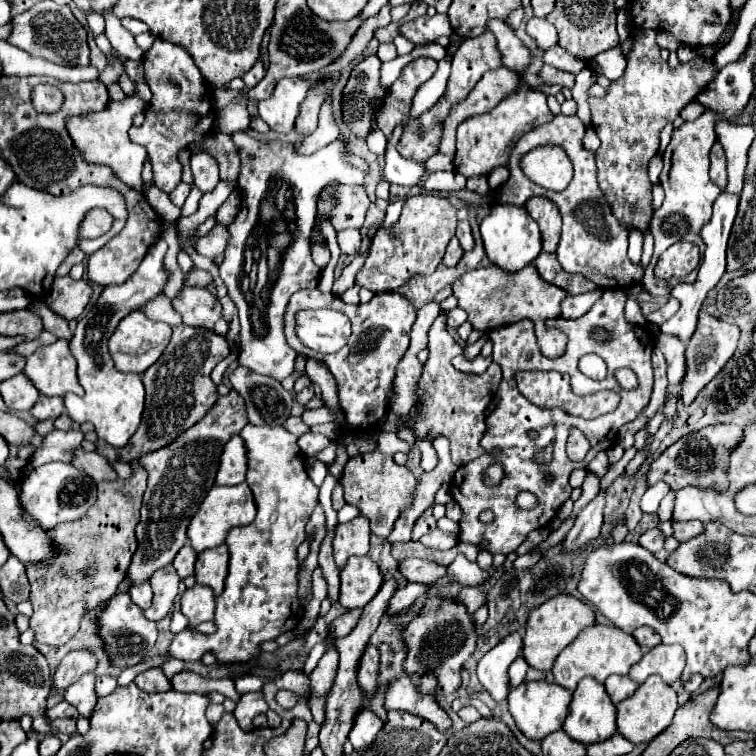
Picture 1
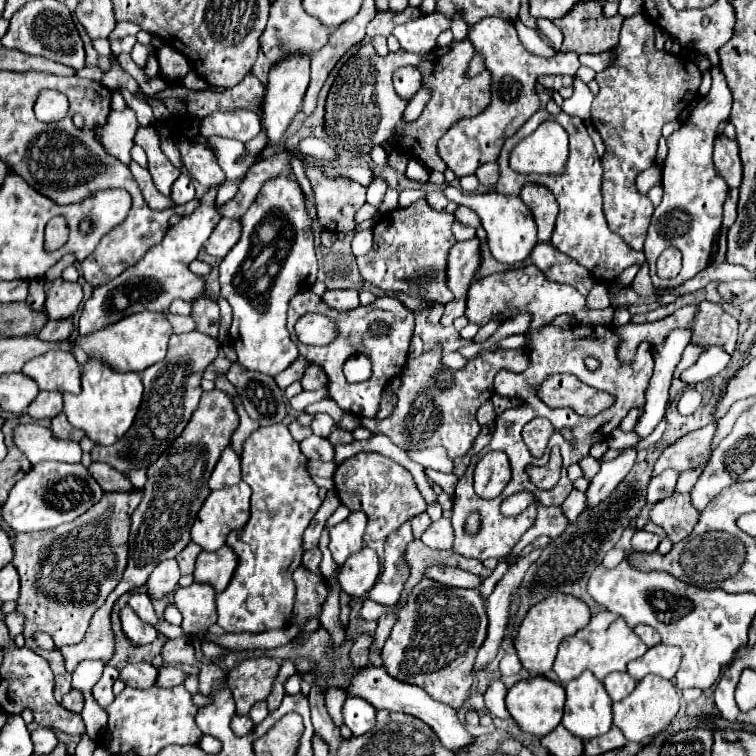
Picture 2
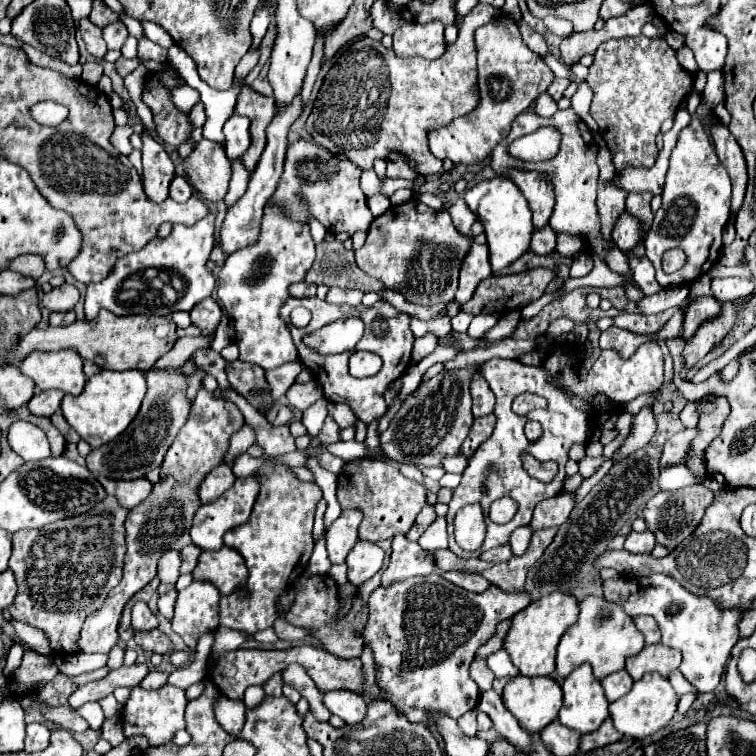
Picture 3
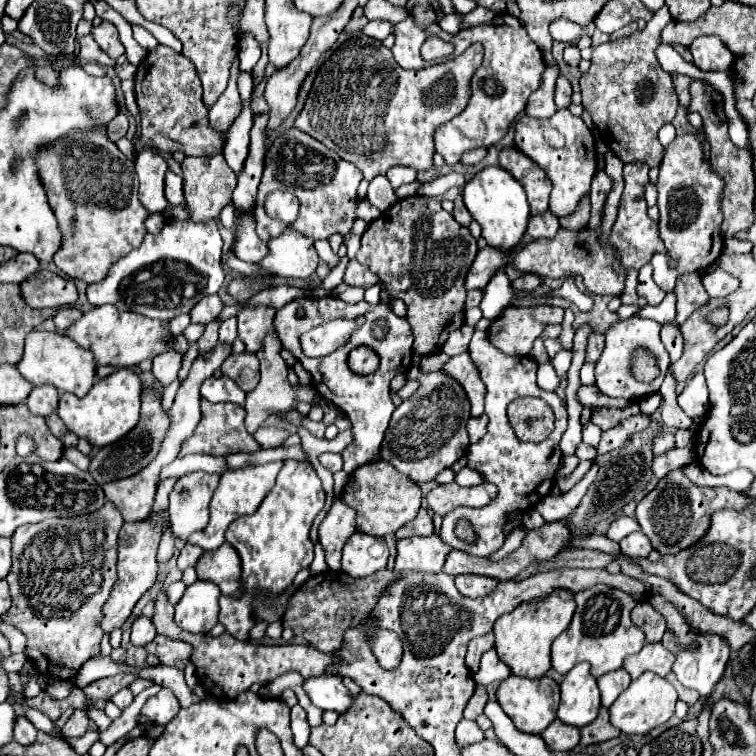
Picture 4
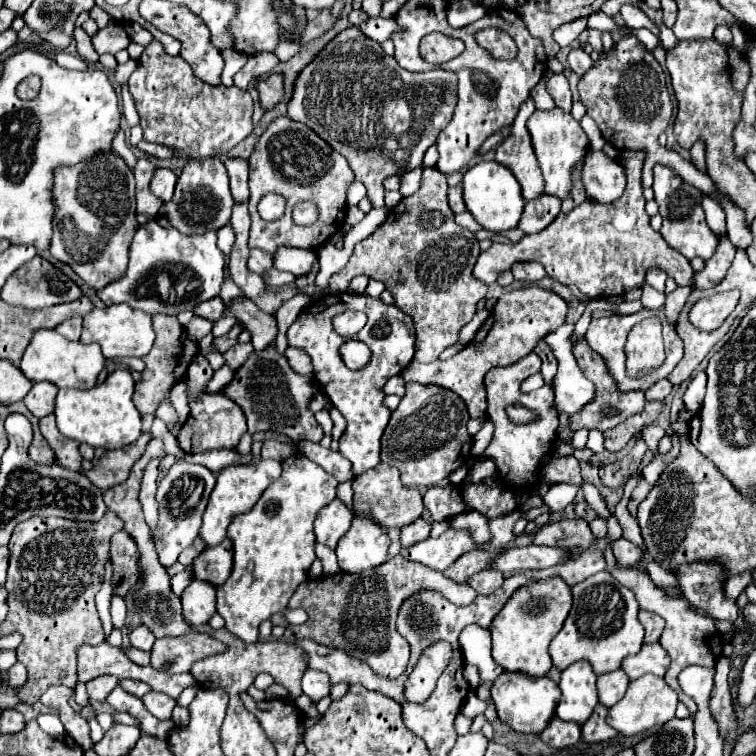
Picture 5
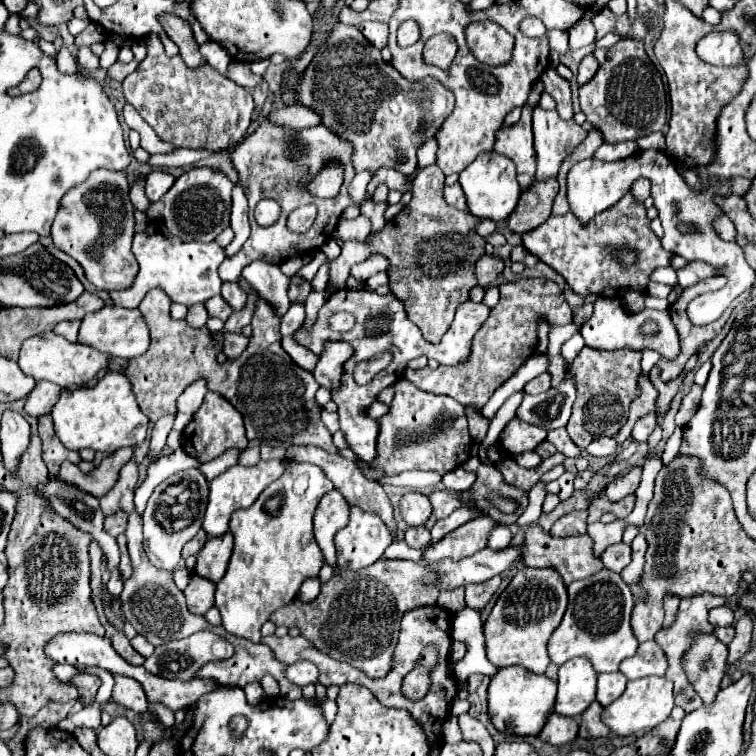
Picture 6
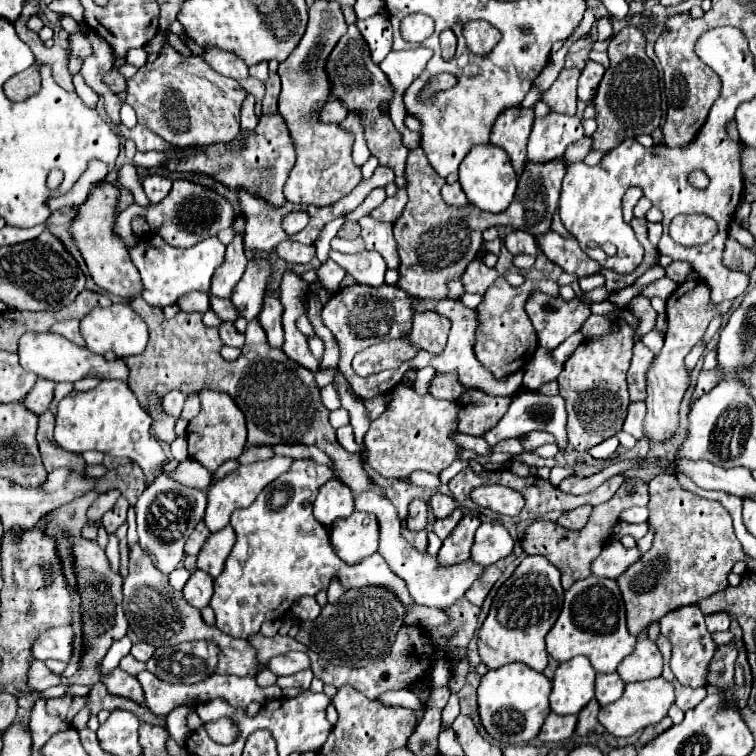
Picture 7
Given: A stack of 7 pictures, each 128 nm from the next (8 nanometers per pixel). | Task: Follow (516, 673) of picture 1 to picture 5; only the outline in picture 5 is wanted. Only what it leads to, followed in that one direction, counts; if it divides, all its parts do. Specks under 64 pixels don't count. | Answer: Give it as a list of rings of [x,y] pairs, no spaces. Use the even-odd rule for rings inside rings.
[[[464,628],[460,632],[460,648],[464,662],[480,670],[482,682],[494,682],[504,672],[504,668],[500,668],[490,656],[490,632],[486,628]]]

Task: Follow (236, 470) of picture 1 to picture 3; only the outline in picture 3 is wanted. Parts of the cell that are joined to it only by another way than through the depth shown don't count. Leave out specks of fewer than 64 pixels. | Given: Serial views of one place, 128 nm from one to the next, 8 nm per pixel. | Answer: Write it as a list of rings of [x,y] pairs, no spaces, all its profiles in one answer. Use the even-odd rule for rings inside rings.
[[[218,464],[208,476],[204,476],[204,480],[198,486],[198,498],[200,504],[210,504],[212,500],[216,500],[222,492],[226,492],[234,482],[234,474],[226,464]]]

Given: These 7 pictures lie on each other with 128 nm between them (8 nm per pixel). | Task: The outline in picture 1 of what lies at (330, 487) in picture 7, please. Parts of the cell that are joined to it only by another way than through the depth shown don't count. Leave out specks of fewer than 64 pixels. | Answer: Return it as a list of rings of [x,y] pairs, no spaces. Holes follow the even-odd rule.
[[[356,516],[346,524],[336,526],[334,536],[334,560],[340,568],[346,566],[350,556],[364,556],[370,548],[370,524],[364,516]]]

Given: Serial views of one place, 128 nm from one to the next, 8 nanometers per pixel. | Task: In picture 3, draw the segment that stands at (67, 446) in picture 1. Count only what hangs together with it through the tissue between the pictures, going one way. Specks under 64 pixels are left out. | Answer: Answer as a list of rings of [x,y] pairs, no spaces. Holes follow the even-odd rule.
[[[14,422],[8,432],[8,442],[12,450],[24,460],[42,460],[50,456],[46,434],[32,422]]]

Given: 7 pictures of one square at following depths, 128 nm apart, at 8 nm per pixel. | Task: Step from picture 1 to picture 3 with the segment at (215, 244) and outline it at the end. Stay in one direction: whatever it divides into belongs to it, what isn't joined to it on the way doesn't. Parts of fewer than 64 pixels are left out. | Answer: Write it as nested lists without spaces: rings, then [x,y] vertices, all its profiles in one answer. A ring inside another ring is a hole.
[[[302,94],[296,96],[296,100],[292,100],[292,104],[288,104],[288,108],[276,108],[276,114],[274,114],[274,120],[270,122],[270,126],[266,128],[266,148],[260,156],[260,162],[254,170],[254,174],[250,176],[250,184],[248,184],[248,190],[246,194],[228,210],[226,214],[226,220],[222,224],[222,230],[220,230],[220,246],[226,254],[230,252],[238,252],[240,248],[246,248],[248,244],[256,244],[256,236],[260,236],[260,216],[262,216],[262,210],[264,210],[264,204],[266,200],[274,194],[276,190],[276,184],[278,184],[278,178],[282,174],[282,164],[284,164],[284,154],[286,154],[286,146],[288,146],[288,130],[292,126],[292,122],[300,116],[302,112]]]

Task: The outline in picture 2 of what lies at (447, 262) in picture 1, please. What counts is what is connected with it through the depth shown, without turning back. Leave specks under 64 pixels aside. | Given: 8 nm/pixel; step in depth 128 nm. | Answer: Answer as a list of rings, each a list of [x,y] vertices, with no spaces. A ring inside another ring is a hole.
[[[464,240],[456,242],[448,256],[448,288],[454,292],[454,300],[444,304],[444,316],[440,320],[442,326],[452,326],[452,322],[464,314],[468,288],[476,278],[482,266],[480,240]],[[500,348],[483,352],[472,360],[472,366],[464,366],[460,370],[444,368],[440,364],[440,358],[440,350],[410,358],[400,376],[402,386],[398,390],[398,406],[394,408],[394,412],[380,422],[360,418],[360,426],[368,428],[370,432],[386,434],[404,452],[424,450],[428,446],[442,446],[448,450],[448,456],[452,460],[456,456],[464,456],[480,432],[480,424],[476,422],[476,410],[494,394],[492,380],[496,372],[502,368],[512,372],[524,372],[530,364],[530,356],[526,350]]]

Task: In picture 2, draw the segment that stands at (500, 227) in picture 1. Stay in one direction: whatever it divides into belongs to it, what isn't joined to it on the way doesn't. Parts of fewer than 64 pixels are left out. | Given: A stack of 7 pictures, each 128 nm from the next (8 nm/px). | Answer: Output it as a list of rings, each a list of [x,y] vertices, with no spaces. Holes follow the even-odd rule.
[[[446,185],[443,192],[448,200],[454,201],[458,205],[468,206],[480,216],[482,226],[488,234],[488,248],[498,262],[516,264],[530,256],[534,244],[538,242],[536,240],[536,224],[534,224],[530,208],[520,200],[520,196],[500,196],[498,192],[463,194],[461,189],[452,185]]]

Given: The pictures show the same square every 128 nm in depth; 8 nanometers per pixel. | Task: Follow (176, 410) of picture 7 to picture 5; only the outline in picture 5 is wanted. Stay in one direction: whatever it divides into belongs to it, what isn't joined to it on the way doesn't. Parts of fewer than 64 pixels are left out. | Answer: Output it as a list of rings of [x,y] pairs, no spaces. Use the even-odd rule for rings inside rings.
[[[152,458],[148,462],[144,476],[142,476],[142,488],[140,488],[140,504],[144,508],[144,516],[146,516],[146,522],[152,532],[156,528],[156,510],[158,510],[158,502],[154,498],[156,486],[158,486],[158,482],[156,482],[158,466],[160,466],[160,458]]]

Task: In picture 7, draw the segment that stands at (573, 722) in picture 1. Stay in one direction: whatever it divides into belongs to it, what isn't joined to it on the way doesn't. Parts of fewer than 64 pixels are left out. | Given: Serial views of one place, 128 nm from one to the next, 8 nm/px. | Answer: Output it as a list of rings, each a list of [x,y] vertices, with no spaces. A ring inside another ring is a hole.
[[[576,656],[556,668],[550,708],[554,714],[578,714],[594,698],[594,668],[586,656]]]

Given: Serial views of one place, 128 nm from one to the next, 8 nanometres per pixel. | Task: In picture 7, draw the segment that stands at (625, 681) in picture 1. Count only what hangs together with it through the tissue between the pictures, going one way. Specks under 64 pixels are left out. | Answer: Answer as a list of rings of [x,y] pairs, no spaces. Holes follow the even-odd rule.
[[[616,672],[596,676],[596,700],[602,706],[618,700],[622,696],[622,692],[624,692],[624,682]]]

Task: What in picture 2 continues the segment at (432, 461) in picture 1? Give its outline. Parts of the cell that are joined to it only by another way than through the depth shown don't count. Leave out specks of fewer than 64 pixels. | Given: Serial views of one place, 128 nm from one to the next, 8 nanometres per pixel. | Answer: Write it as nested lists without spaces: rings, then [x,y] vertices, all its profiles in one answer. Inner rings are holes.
[[[426,470],[426,476],[432,480],[432,482],[436,482],[446,494],[454,494],[454,490],[456,490],[456,482],[458,482],[458,478],[456,478],[456,474],[442,474],[442,472],[436,472],[436,470]]]

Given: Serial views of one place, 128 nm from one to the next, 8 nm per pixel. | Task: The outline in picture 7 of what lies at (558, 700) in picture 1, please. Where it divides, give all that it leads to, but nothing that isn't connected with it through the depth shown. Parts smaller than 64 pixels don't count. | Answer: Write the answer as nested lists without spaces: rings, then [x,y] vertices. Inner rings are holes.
[[[514,662],[498,670],[488,670],[478,686],[478,714],[484,730],[502,744],[524,744],[538,736],[546,716],[550,714],[548,696],[552,680],[532,668]]]

